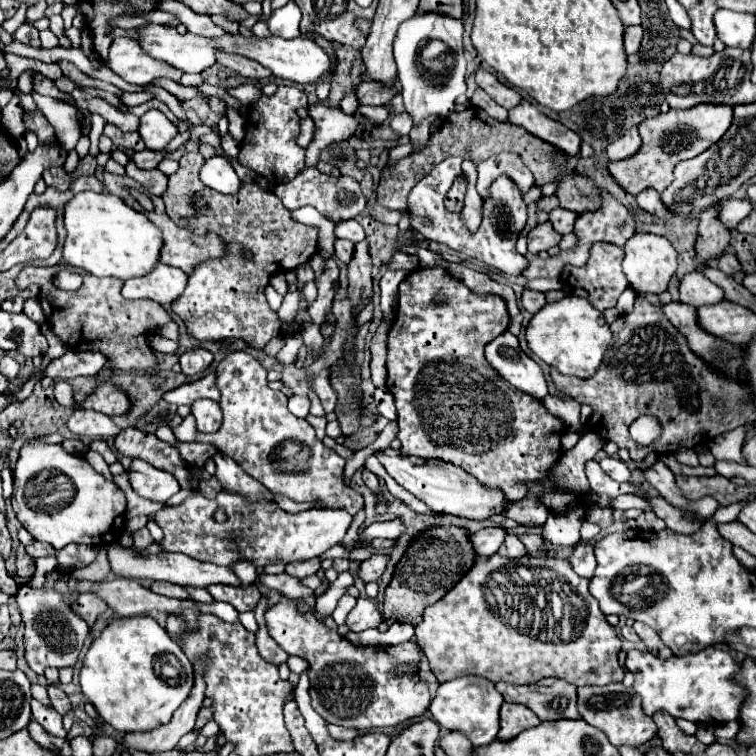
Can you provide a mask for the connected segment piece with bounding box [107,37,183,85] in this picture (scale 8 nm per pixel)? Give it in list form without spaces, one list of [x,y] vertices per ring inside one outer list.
[[[125,37],[115,39],[111,43],[109,55],[107,55],[107,67],[133,85],[147,85],[157,77],[179,81],[183,75],[179,69],[171,69],[171,65],[163,65],[161,61],[147,57],[139,49],[137,41],[125,39]]]

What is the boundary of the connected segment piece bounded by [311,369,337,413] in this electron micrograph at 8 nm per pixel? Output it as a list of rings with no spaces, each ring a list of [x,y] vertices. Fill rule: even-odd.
[[[323,369],[319,375],[315,375],[313,379],[313,387],[311,391],[317,395],[317,399],[321,401],[325,413],[331,413],[335,409],[335,391],[329,385],[329,369]]]

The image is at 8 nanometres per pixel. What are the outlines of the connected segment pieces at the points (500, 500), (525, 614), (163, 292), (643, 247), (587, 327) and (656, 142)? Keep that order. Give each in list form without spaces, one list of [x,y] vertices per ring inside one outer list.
[[[383,451],[375,453],[381,465],[387,469],[387,473],[409,493],[413,493],[417,499],[421,499],[427,507],[439,513],[451,513],[451,515],[463,515],[469,519],[489,519],[493,515],[499,515],[507,509],[509,499],[501,489],[487,487],[479,483],[471,473],[465,469],[445,463],[445,461],[427,461],[417,465],[417,457],[405,457],[405,455],[385,455]]]
[[[497,553],[479,559],[459,585],[425,609],[423,621],[415,627],[415,639],[427,655],[429,667],[439,683],[459,675],[479,675],[493,683],[507,681],[515,685],[535,683],[543,677],[559,677],[577,687],[623,681],[623,669],[617,663],[621,639],[589,593],[589,581],[579,577],[565,559],[533,555],[509,559]]]
[[[157,263],[147,275],[129,279],[123,285],[123,297],[127,299],[153,299],[161,305],[175,301],[187,285],[187,275],[179,267]]]
[[[635,233],[631,239],[627,239],[623,251],[623,273],[627,275],[635,293],[661,293],[667,289],[667,283],[677,269],[677,251],[665,237],[653,233]]]
[[[569,295],[561,301],[547,303],[531,317],[525,329],[525,339],[529,349],[547,365],[557,367],[565,375],[589,377],[589,373],[595,373],[601,365],[603,353],[611,343],[611,331],[601,311],[597,311],[587,299]]]
[[[701,103],[691,109],[669,109],[667,113],[659,113],[657,117],[645,119],[639,125],[639,133],[643,137],[641,149],[623,159],[623,161],[611,161],[609,163],[609,173],[619,181],[619,185],[637,195],[639,191],[653,187],[655,191],[663,193],[667,185],[673,181],[673,169],[679,161],[697,157],[699,153],[707,151],[715,141],[727,133],[733,121],[733,107],[731,105],[709,105]]]

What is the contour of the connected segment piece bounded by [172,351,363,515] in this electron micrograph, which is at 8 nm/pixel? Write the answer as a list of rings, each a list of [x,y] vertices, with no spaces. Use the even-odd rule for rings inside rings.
[[[233,351],[217,365],[215,377],[223,411],[219,431],[197,431],[195,418],[189,414],[180,425],[172,428],[177,441],[211,443],[221,453],[235,459],[247,475],[267,485],[271,493],[285,495],[297,503],[319,501],[323,507],[347,509],[351,515],[363,507],[363,497],[343,485],[345,461],[317,439],[307,419],[295,417],[287,409],[287,397],[269,387],[267,369],[261,361],[247,351]]]

